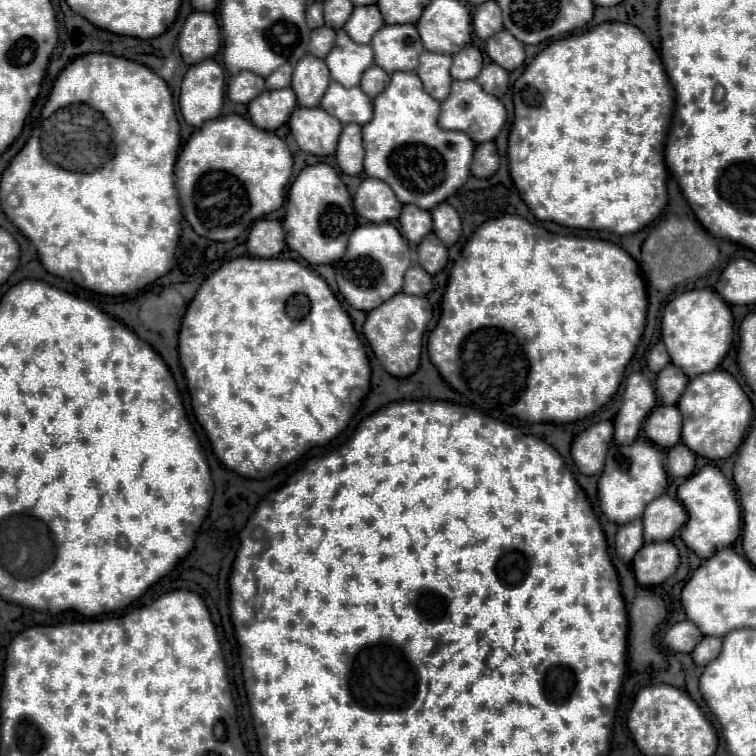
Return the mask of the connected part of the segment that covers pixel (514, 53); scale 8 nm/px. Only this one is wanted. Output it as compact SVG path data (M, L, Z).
M501 30L487 40L487 56L509 72L525 62L523 44L517 38L513 38L513 34L509 34L507 30Z

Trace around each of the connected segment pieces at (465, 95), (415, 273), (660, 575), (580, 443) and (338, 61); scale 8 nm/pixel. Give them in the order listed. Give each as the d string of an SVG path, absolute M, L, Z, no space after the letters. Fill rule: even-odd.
M453 80L449 98L445 102L441 102L439 126L443 130L465 132L477 144L495 140L495 136L505 126L505 120L507 120L507 112L505 112L505 106L501 104L501 100L491 94L485 94L485 90L481 90L481 86L475 80L465 80L465 82Z
M411 266L405 274L403 292L405 294L417 294L425 296L431 290L431 276L421 266Z
M673 542L645 544L633 558L633 572L641 586L663 584L679 566L679 552Z
M609 420L597 422L587 430L583 430L579 436L575 436L571 444L571 458L581 474L595 476L603 470L611 438L613 438L613 422Z
M345 30L337 32L333 50L325 58L331 78L343 86L357 86L363 72L373 64L373 50L369 44L353 42Z

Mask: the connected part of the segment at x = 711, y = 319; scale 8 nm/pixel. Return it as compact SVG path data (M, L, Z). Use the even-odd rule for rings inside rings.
M709 288L703 290L691 290L677 298L673 298L663 308L661 318L661 334L663 342L669 350L671 362L685 370L689 378L705 372L713 372L723 356L727 354L731 346L731 334L733 334L733 316L729 306L723 302L723 298Z

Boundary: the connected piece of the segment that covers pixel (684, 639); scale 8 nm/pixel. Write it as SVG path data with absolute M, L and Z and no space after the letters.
M683 620L669 628L669 632L665 634L665 644L675 652L693 652L701 638L703 634L697 630L697 626L689 620Z

